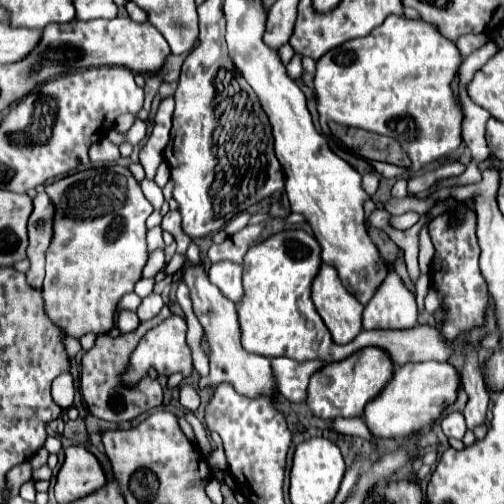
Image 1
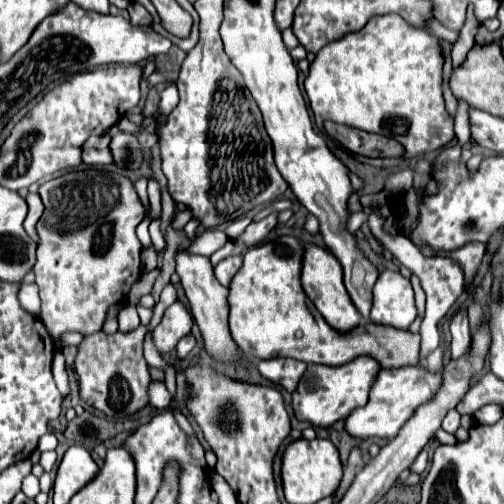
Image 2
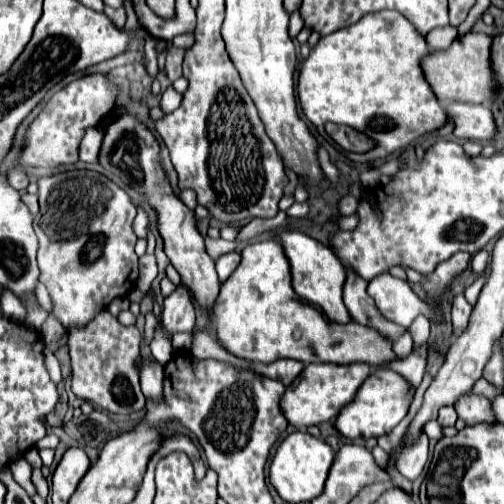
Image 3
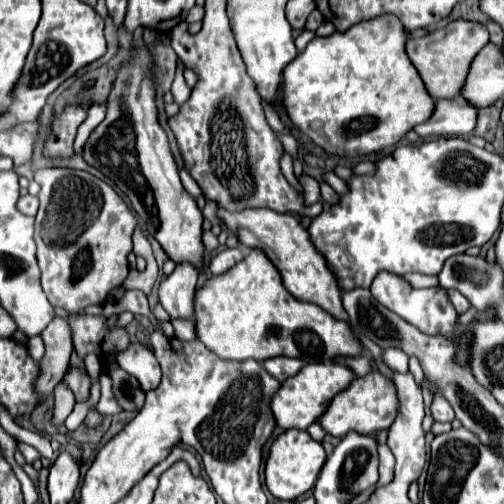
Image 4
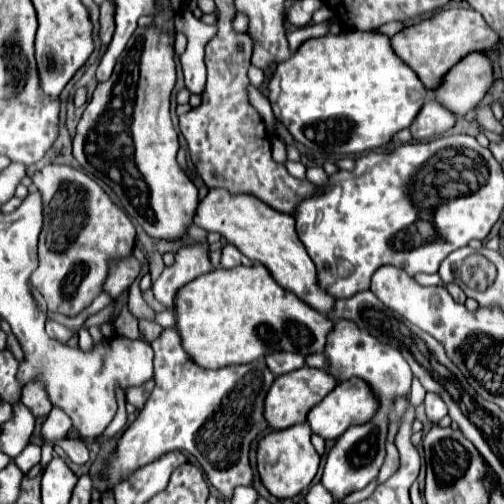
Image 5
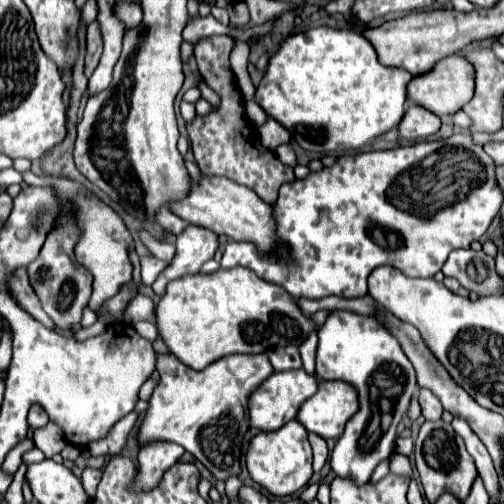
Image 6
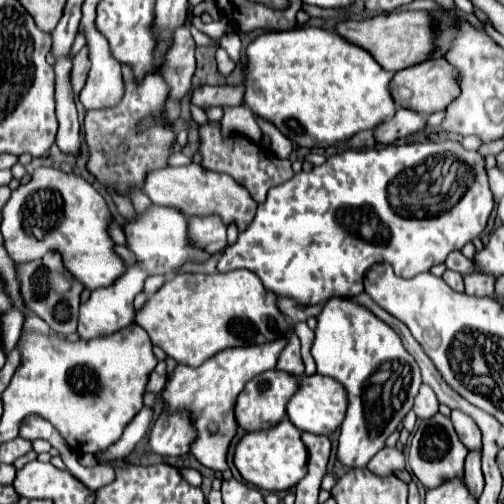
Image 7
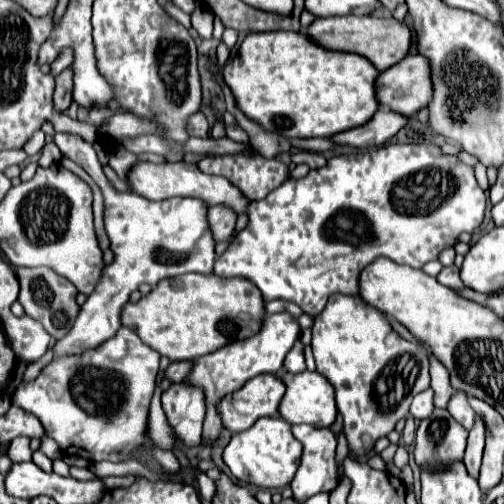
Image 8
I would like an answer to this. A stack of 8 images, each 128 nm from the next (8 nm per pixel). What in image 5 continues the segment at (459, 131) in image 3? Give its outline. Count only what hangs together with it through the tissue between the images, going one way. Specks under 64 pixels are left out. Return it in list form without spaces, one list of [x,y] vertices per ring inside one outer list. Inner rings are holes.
[[[432,96],[424,100],[426,104],[420,108],[416,120],[410,126],[412,140],[430,140],[440,136],[442,132],[450,130],[458,116],[448,112],[444,106],[440,106]]]

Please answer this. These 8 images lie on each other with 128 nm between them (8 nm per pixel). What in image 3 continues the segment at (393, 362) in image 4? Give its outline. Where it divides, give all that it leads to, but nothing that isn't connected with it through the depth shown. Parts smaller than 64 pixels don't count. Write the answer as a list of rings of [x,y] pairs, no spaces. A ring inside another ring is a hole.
[[[406,332],[398,342],[394,342],[392,350],[394,350],[394,354],[398,358],[406,358],[412,352],[412,336],[410,336],[410,332]]]

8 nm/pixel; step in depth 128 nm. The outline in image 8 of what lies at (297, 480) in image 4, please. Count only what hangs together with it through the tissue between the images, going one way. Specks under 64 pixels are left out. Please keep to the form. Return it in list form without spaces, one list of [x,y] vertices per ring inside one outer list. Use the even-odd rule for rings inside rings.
[[[272,416],[272,418],[260,418],[246,432],[234,434],[228,446],[224,448],[224,462],[230,468],[230,472],[242,482],[254,484],[258,488],[282,490],[292,482],[296,474],[300,452],[302,452],[302,444],[292,436],[290,424],[280,416],[276,418]]]

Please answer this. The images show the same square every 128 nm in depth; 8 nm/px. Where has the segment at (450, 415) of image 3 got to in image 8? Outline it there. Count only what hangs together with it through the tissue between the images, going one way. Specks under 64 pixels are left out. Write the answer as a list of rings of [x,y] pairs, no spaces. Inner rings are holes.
[[[428,388],[428,390],[420,392],[420,394],[418,394],[418,396],[412,400],[410,414],[412,414],[414,418],[418,418],[418,420],[422,420],[422,418],[428,418],[428,416],[432,414],[432,410],[434,410],[432,398],[434,398],[434,392],[432,392],[432,388]]]

